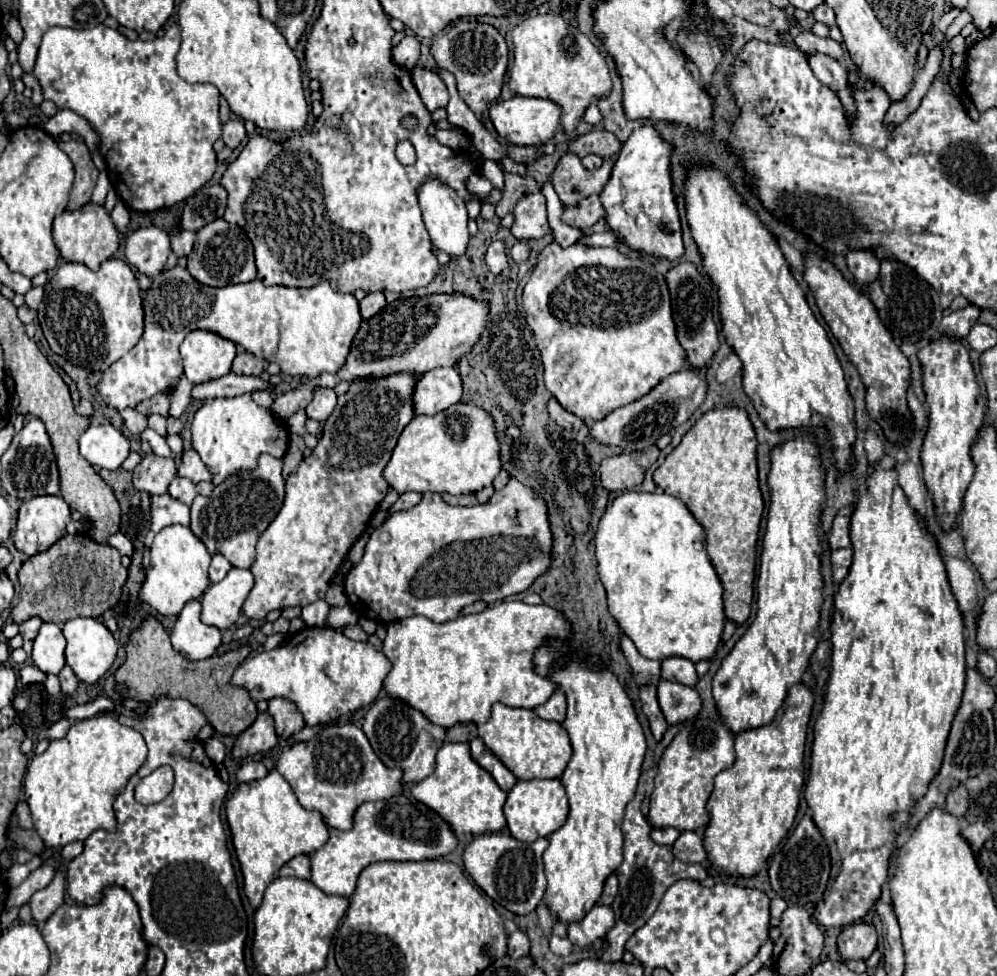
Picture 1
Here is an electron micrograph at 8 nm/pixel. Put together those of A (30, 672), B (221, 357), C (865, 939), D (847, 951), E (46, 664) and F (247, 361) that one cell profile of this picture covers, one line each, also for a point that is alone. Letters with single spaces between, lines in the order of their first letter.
A
B
C D
E
F

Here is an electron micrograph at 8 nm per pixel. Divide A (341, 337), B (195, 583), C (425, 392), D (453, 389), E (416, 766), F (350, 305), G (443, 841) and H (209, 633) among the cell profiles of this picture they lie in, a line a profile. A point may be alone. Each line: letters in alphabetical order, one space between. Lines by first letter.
A F
B
C D
E
G
H

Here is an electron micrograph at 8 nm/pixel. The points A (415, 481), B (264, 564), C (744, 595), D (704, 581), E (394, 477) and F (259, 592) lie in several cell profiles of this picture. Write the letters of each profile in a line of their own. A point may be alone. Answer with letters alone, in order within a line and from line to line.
A E
B F
C
D

